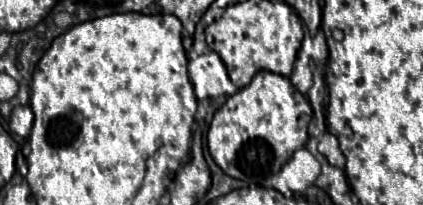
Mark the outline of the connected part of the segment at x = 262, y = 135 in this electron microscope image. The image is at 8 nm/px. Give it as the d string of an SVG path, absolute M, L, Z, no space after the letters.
M257 72L249 86L229 96L215 112L207 132L209 154L225 174L247 184L263 184L281 170L295 150L305 146L311 116L313 110L307 98L289 78L273 72Z

